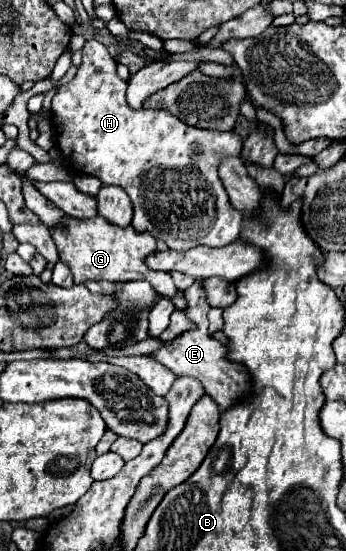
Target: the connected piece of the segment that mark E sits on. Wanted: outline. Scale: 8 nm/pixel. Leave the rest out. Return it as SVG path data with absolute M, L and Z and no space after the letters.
M196 280L186 292L184 292L184 298L188 302L188 318L196 324L196 328L188 330L188 334L180 334L180 338L172 338L172 342L162 342L162 346L152 352L152 358L156 358L158 362L162 362L164 366L168 366L168 370L172 370L174 376L192 376L192 378L200 378L206 394L222 408L230 408L236 398L242 398L246 396L250 390L248 390L248 374L244 370L242 364L236 364L236 362L230 362L226 358L226 346L218 340L214 340L208 332L208 310L210 310L210 304L206 302L204 298L204 290L202 290L202 280Z

